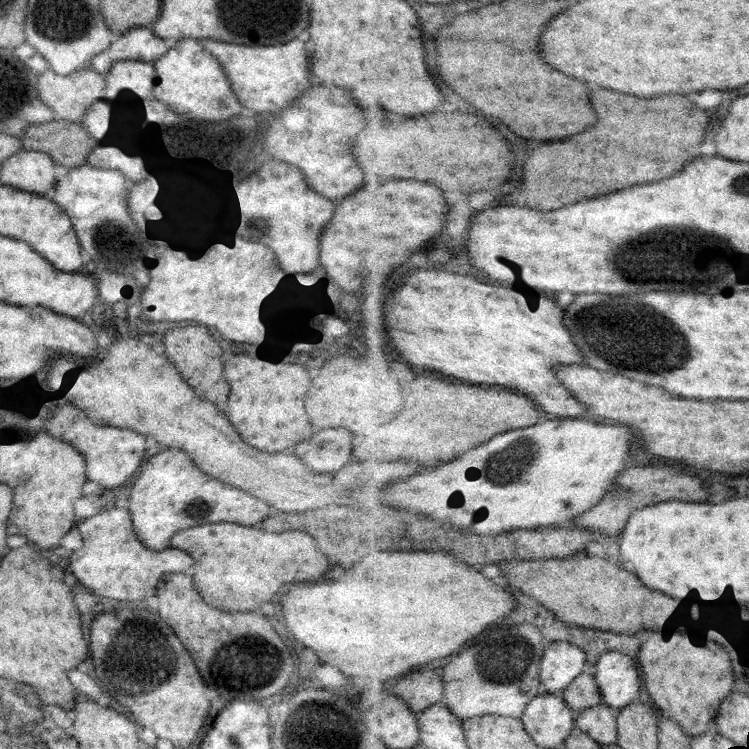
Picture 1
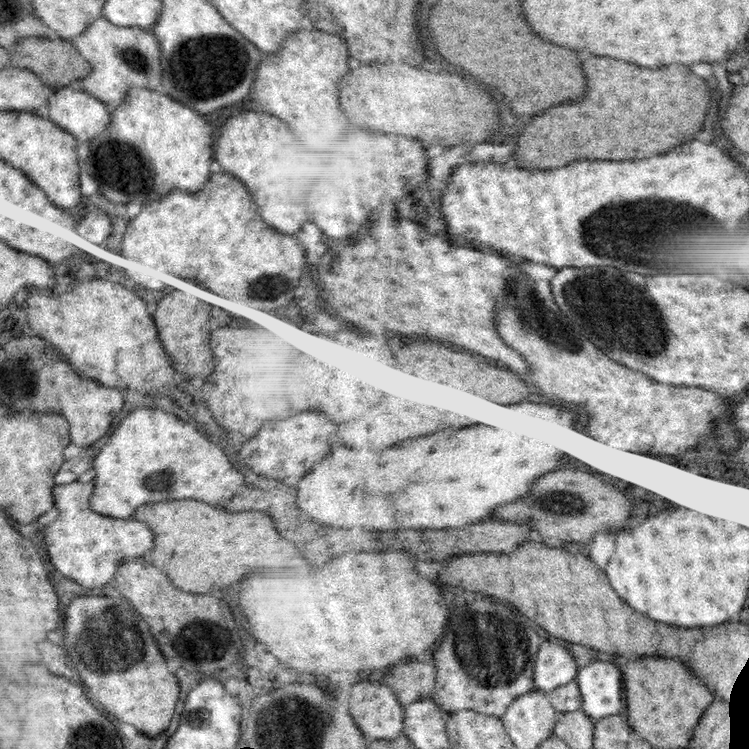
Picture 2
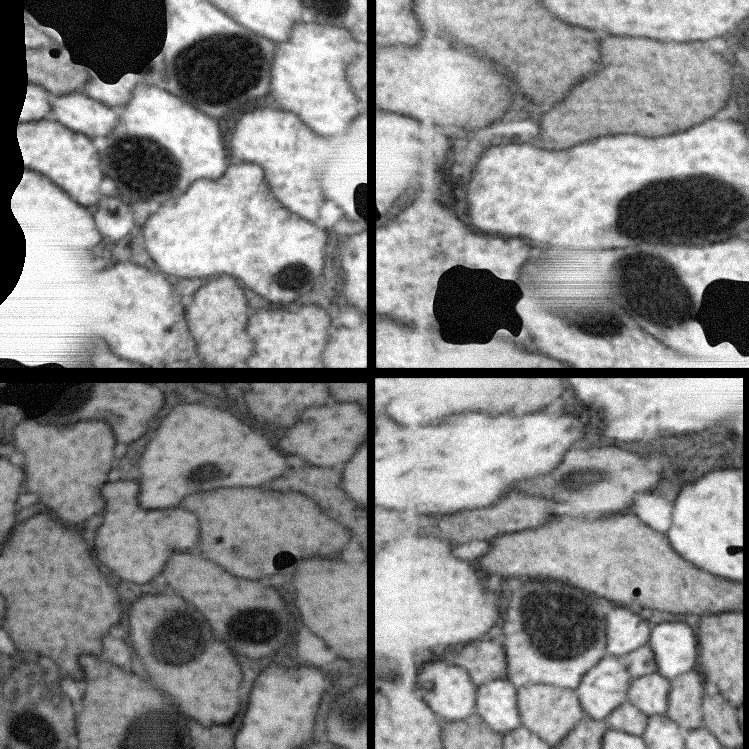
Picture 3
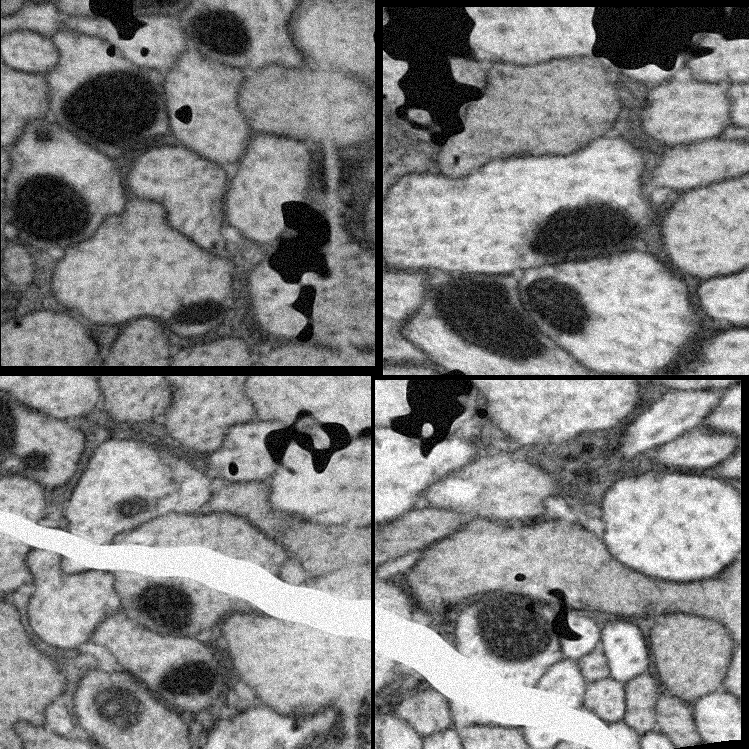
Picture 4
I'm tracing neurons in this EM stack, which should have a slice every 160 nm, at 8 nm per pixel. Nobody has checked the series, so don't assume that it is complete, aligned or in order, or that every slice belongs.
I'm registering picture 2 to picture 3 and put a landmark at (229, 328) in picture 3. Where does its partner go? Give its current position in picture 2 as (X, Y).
(187, 344)

